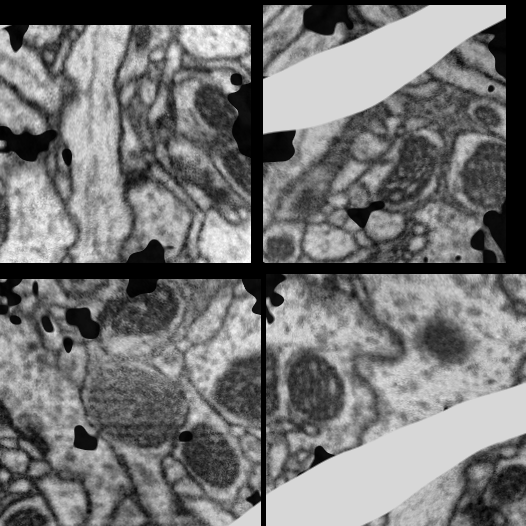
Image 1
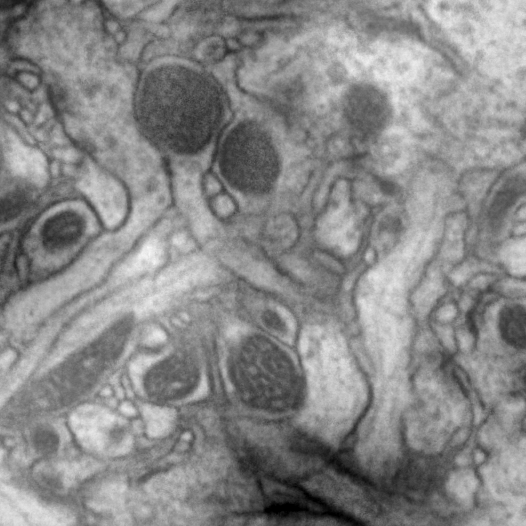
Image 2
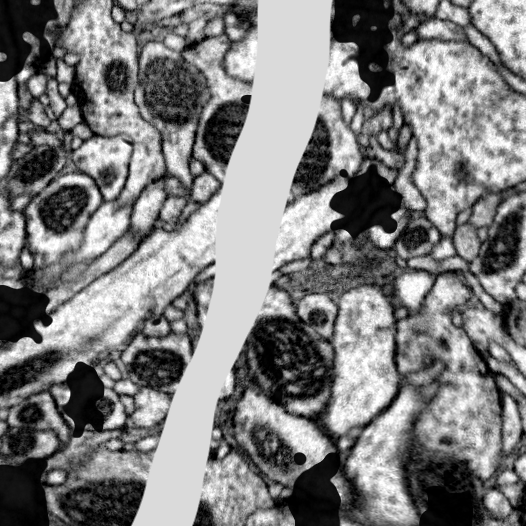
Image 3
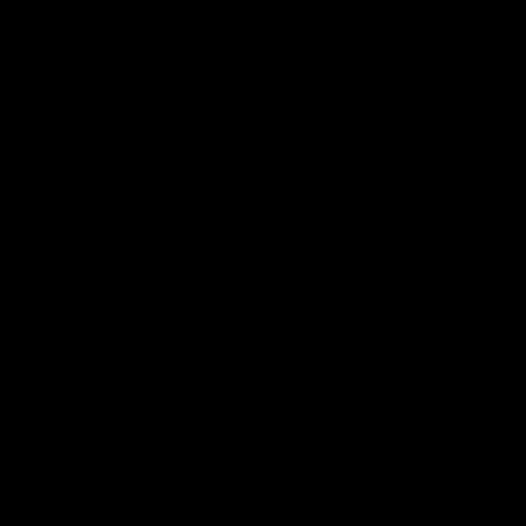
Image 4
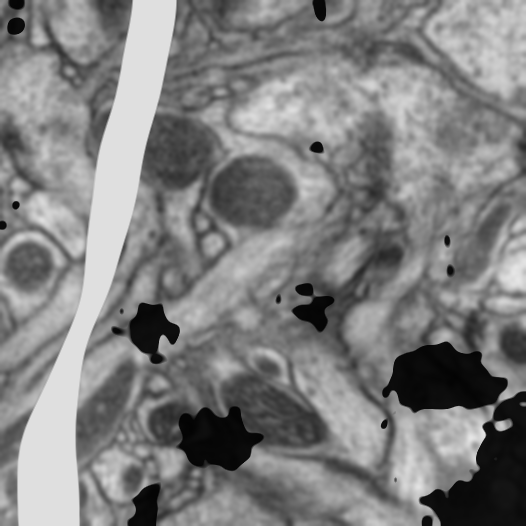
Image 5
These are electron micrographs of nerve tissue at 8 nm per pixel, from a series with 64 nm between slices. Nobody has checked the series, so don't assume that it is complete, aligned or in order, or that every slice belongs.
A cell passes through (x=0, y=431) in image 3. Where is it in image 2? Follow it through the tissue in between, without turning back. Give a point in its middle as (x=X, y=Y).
(x=19, y=459)

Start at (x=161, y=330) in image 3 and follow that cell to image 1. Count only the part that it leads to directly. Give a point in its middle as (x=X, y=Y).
(x=367, y=147)

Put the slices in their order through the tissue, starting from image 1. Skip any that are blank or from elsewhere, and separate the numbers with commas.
1, 2, 5, 3

